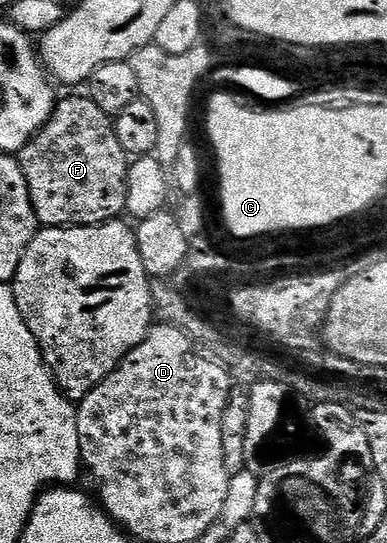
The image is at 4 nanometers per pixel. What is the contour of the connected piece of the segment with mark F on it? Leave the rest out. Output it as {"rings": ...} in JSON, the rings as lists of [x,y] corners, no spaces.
{"rings":[[[67,96],[55,105],[51,121],[18,153],[29,182],[35,217],[44,228],[108,224],[127,210],[129,157],[117,142],[115,121],[90,96]]]}

